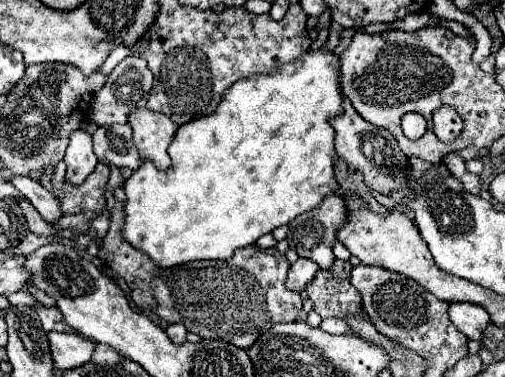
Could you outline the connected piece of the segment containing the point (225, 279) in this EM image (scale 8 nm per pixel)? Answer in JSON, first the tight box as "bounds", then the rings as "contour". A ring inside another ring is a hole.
{"bounds":[99,208,303,348],"contour":[[[113,208],[109,230],[101,240],[99,258],[131,286],[131,300],[139,308],[155,312],[169,324],[181,322],[189,332],[201,338],[219,338],[241,348],[249,348],[275,324],[293,322],[299,316],[303,300],[297,292],[283,286],[289,262],[277,248],[263,250],[253,244],[235,250],[229,260],[199,260],[173,268],[159,268],[147,254],[141,254],[125,242],[121,236],[123,220],[125,212]]]}

